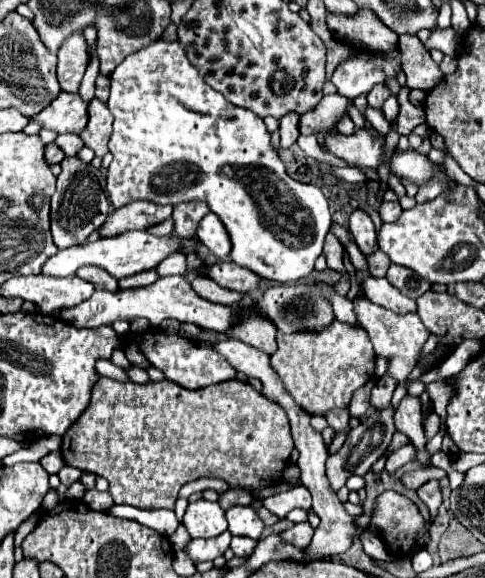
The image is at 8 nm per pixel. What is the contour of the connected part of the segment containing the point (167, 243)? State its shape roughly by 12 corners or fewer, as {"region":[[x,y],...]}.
{"region":[[128,230],[58,250],[42,274],[98,266],[114,278],[156,268],[180,240]]}

